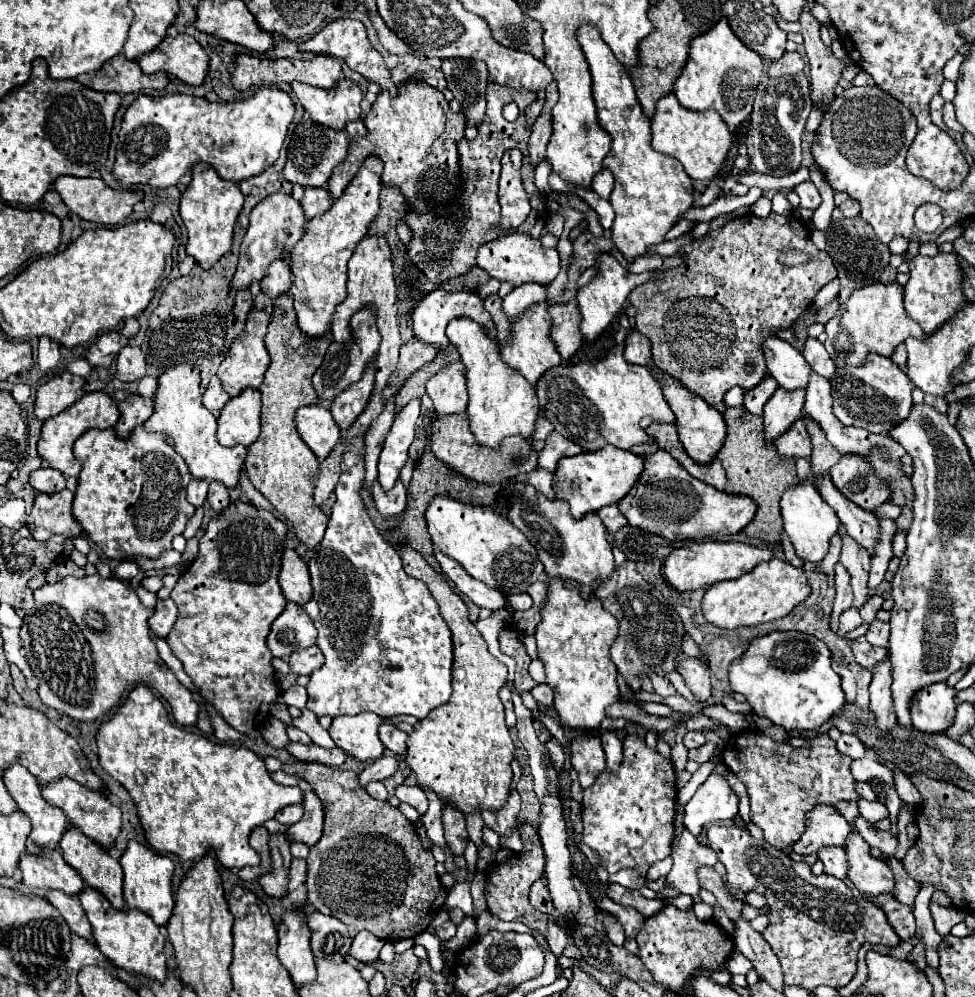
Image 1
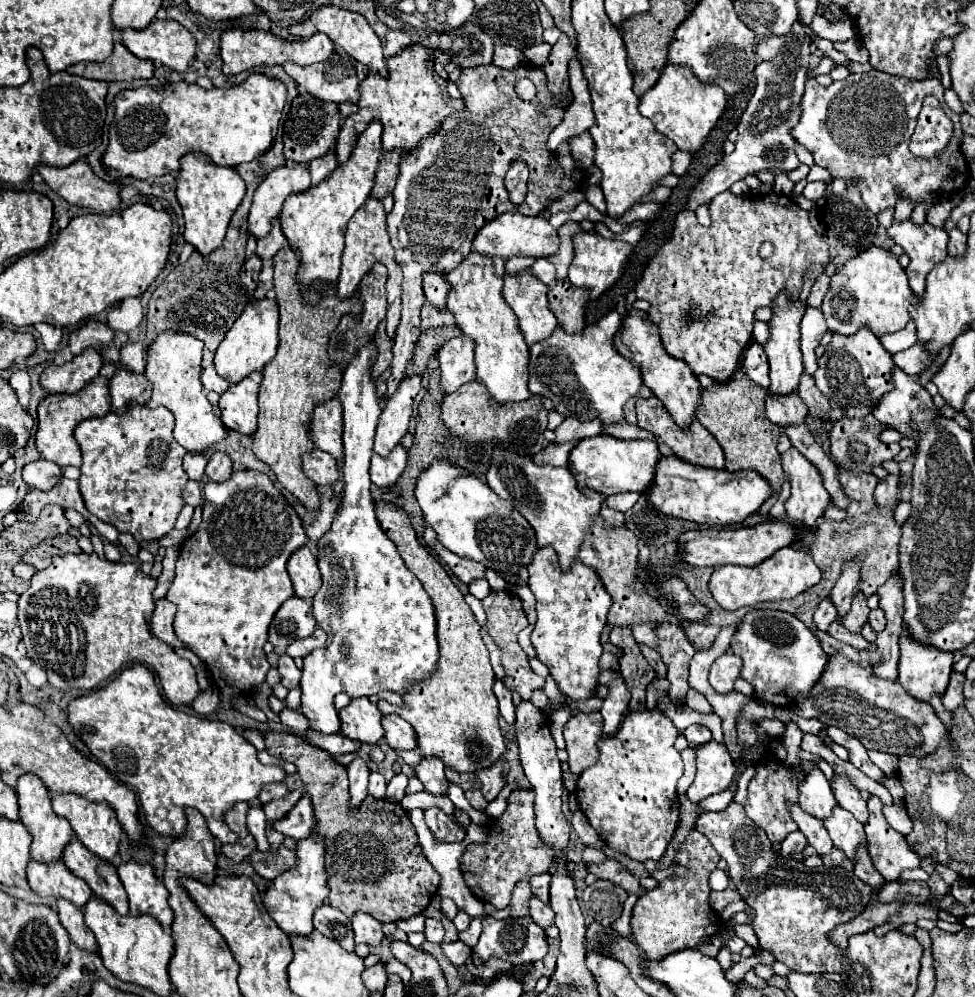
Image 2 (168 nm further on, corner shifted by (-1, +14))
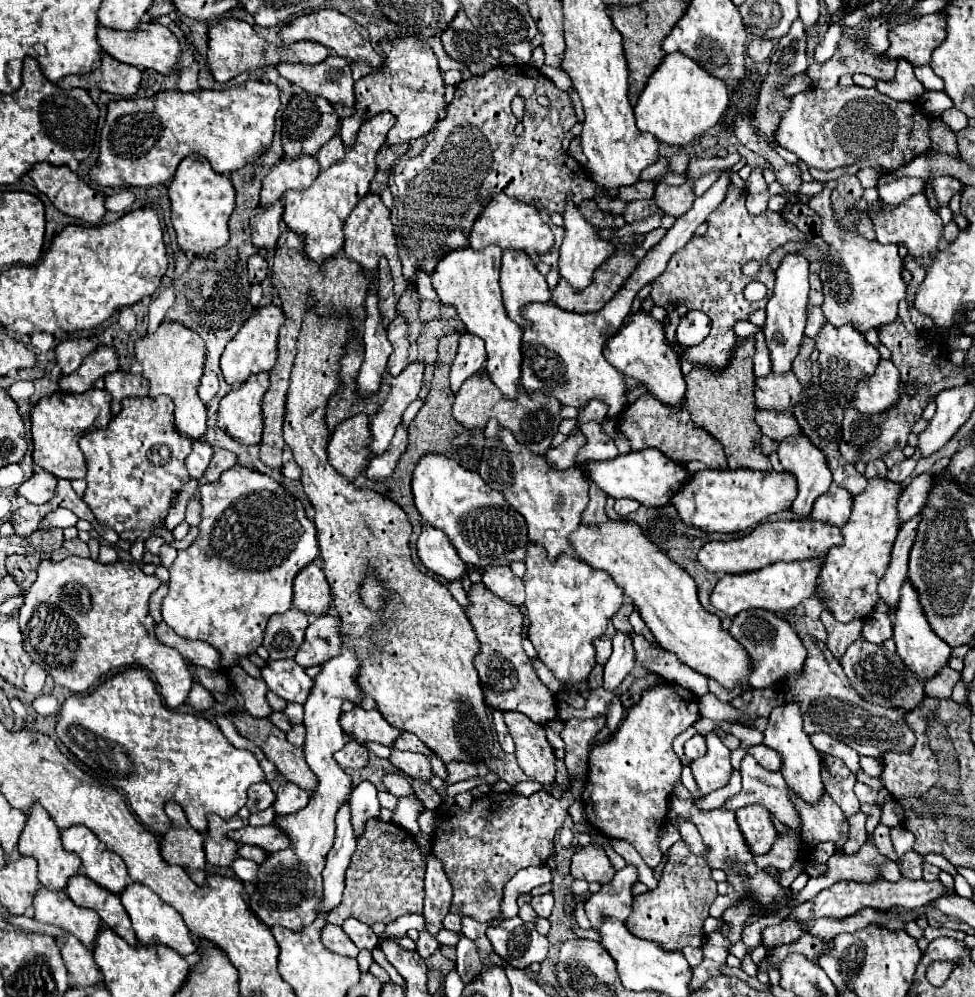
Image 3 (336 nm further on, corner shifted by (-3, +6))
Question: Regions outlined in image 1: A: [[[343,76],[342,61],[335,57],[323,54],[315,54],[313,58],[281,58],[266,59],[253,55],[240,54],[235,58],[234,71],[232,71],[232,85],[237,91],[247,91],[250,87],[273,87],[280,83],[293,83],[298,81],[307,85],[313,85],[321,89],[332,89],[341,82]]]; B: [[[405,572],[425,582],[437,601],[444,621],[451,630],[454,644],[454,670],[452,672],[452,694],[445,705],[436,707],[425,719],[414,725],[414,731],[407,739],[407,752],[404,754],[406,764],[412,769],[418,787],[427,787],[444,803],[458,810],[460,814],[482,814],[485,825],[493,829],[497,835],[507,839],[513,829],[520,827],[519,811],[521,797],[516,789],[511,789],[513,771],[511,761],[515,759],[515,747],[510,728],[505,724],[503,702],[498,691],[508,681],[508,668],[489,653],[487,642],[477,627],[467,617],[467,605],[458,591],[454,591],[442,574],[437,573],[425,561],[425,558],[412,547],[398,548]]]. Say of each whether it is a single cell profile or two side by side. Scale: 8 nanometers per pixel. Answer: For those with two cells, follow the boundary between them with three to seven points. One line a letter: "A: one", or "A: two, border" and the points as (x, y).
A: one
B: two, border (511, 789), (503, 807), (495, 811), (486, 810), (482, 814)

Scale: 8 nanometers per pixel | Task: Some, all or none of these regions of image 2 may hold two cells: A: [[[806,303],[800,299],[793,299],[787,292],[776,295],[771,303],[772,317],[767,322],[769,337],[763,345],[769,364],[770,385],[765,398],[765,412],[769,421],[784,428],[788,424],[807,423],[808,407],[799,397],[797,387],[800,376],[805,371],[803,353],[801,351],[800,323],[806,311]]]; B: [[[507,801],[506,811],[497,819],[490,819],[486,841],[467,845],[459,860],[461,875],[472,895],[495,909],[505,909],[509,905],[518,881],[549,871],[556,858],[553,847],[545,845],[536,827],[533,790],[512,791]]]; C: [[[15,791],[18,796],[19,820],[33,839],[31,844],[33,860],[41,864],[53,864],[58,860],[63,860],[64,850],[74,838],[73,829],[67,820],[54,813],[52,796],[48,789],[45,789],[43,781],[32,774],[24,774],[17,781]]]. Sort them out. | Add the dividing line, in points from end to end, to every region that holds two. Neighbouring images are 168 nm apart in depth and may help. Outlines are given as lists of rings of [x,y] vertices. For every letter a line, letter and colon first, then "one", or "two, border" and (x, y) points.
A: two, border (796, 391), (793, 390), (780, 395), (767, 392)
B: one
C: one

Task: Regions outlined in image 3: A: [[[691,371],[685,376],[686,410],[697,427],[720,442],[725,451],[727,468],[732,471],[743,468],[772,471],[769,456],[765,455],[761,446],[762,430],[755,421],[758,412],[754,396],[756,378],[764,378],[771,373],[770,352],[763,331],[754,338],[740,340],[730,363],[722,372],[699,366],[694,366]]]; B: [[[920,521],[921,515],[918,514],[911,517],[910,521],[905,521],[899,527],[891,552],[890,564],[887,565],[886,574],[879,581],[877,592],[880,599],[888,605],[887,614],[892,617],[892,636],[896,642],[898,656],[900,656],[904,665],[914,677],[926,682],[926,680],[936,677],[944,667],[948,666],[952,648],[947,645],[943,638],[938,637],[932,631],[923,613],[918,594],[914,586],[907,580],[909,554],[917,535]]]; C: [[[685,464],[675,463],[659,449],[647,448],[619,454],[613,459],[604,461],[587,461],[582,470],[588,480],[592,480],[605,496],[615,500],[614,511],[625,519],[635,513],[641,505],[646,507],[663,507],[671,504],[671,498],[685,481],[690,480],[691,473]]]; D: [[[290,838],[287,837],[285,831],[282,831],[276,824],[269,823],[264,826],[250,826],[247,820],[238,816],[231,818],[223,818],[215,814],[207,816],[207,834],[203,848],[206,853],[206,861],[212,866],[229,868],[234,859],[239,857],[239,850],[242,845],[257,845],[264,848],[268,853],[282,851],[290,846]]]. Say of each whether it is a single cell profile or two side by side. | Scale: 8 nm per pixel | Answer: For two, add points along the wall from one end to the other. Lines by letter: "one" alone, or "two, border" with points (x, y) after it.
A: two, border (754, 338), (752, 371), (757, 377)
B: two, border (907, 580), (901, 586), (897, 606), (892, 616)
C: two, border (615, 500), (617, 498), (633, 498), (641, 504)
D: two, border (247, 825), (232, 829), (227, 834), (241, 845)

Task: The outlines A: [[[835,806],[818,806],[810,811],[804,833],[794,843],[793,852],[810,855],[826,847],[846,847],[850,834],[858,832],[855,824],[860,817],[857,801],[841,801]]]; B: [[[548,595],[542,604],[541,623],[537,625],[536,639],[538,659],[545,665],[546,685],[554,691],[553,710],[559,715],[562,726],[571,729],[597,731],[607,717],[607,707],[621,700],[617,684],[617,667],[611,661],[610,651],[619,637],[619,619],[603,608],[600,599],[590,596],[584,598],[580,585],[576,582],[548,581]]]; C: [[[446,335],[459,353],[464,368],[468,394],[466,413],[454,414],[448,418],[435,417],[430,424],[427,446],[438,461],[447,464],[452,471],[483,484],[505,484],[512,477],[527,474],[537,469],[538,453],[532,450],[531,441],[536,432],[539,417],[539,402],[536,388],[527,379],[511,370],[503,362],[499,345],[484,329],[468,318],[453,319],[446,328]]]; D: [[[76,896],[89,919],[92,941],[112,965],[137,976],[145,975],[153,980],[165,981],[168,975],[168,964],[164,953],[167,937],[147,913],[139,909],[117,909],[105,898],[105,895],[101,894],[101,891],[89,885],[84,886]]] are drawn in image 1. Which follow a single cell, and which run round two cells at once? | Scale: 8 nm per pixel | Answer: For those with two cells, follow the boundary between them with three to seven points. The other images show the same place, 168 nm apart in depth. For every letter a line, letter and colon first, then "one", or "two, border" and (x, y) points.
A: two, border (835, 807), (844, 817), (852, 831)
B: one
C: two, border (466, 413), (467, 429), (475, 442), (484, 448), (497, 449), (508, 437), (531, 439)
D: one

